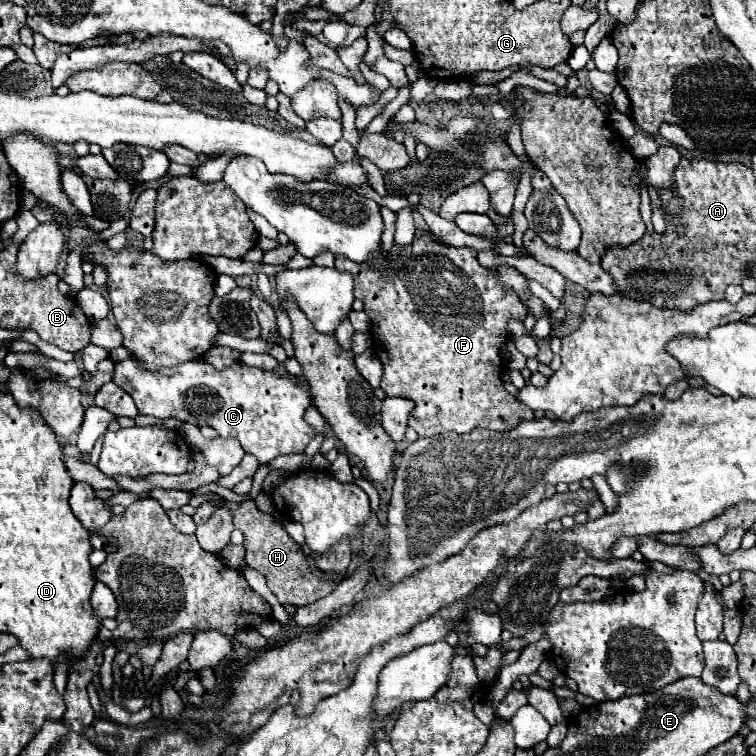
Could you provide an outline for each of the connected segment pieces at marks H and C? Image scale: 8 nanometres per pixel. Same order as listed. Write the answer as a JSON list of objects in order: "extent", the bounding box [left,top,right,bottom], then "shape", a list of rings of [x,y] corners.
[{"extent":[233,499,341,607],"shape":[[[245,499],[239,503],[239,507],[233,511],[233,523],[235,529],[239,529],[245,535],[245,543],[243,543],[247,549],[245,563],[251,569],[265,575],[269,589],[275,593],[281,605],[295,605],[295,607],[309,605],[311,601],[319,601],[321,597],[329,595],[335,589],[335,585],[341,581],[339,575],[309,569],[299,543],[295,543],[287,535],[279,519],[259,511],[253,499]]]},{"extent":[113,359,315,463],"shape":[[[127,359],[115,363],[113,383],[133,397],[141,415],[159,419],[175,417],[197,427],[209,425],[223,439],[239,439],[243,451],[255,455],[259,463],[269,463],[279,455],[303,453],[315,437],[313,429],[303,421],[311,397],[297,389],[293,381],[241,361],[235,361],[223,371],[217,371],[205,359],[149,371],[141,361]]]}]

